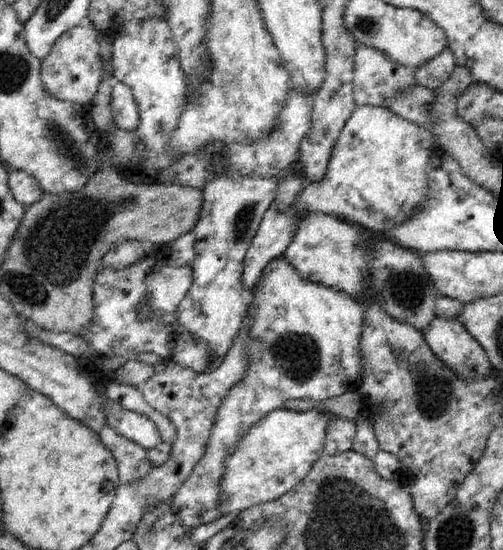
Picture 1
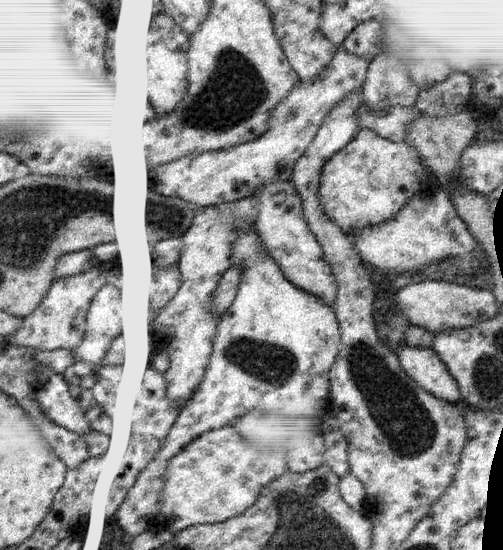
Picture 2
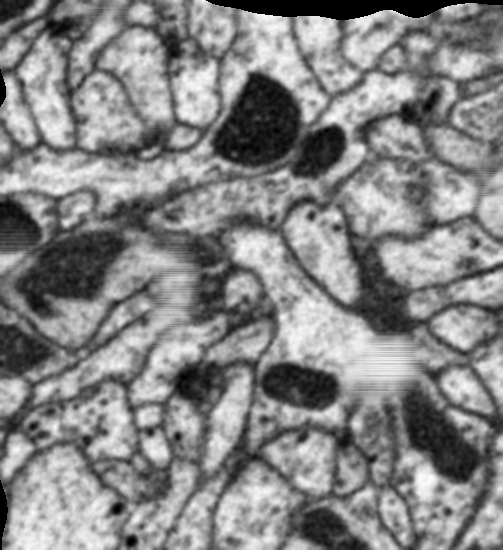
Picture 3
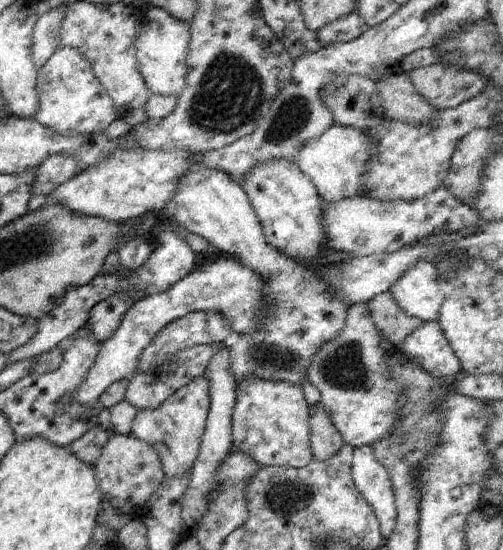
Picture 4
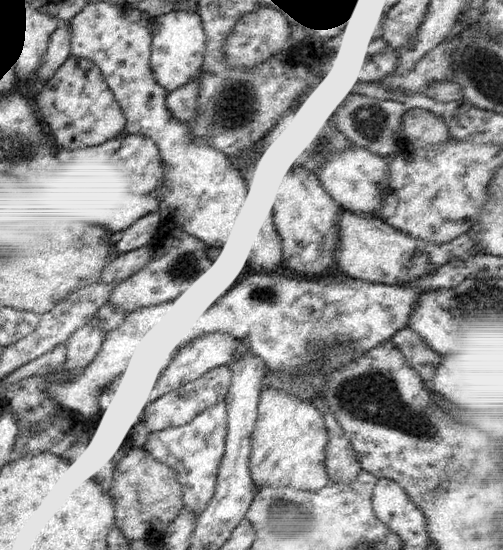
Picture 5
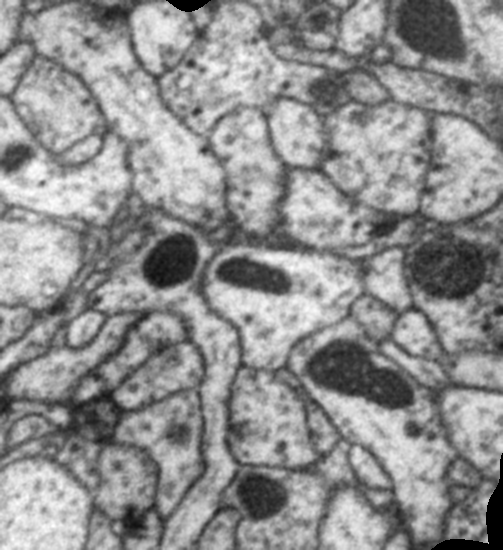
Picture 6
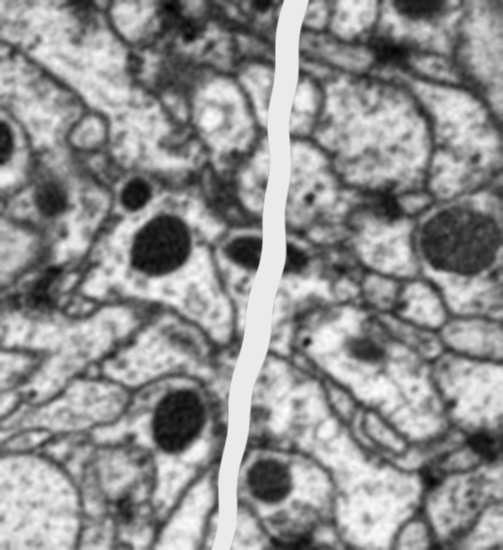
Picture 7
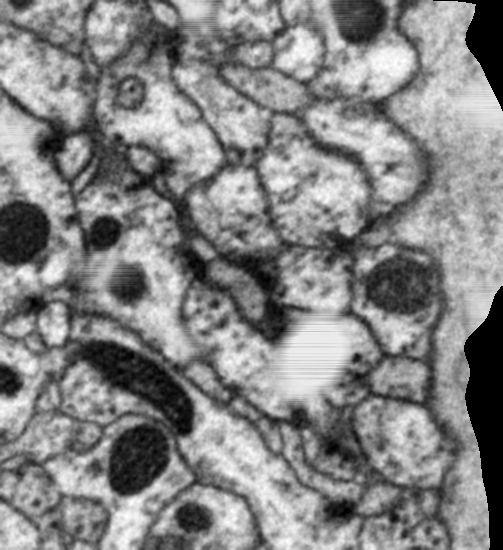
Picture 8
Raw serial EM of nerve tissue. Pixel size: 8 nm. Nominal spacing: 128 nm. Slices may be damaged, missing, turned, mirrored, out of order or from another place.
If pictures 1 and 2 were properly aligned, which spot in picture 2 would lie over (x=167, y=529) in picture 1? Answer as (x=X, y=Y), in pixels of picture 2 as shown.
(x=120, y=531)

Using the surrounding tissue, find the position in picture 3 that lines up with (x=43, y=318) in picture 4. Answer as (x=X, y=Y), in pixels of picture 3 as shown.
(x=68, y=343)

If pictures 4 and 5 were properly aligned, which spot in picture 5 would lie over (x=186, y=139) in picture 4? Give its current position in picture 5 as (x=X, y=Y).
(x=198, y=146)

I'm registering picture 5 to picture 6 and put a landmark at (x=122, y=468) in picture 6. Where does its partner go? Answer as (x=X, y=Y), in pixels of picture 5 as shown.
(x=142, y=487)

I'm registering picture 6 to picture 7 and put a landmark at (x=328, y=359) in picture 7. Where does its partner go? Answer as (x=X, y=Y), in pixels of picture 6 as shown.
(x=304, y=377)

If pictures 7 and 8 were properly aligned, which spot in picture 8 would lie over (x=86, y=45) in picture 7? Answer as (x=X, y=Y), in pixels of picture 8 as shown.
(x=67, y=81)

